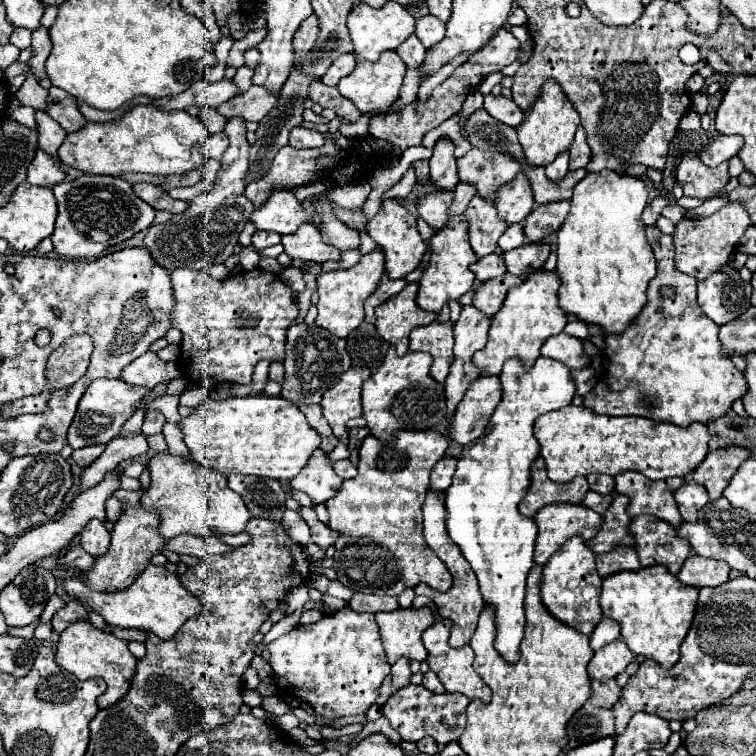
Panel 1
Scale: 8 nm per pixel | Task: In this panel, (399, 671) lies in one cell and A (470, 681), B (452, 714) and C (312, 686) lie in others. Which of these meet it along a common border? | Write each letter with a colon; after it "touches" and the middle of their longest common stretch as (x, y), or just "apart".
A: apart
B: touches (394, 693)
C: touches (381, 683)

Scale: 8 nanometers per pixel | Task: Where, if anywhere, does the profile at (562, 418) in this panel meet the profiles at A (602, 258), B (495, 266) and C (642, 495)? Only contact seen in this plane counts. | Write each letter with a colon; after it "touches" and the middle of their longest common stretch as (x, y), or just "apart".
A: apart
B: apart
C: touches (648, 477)

